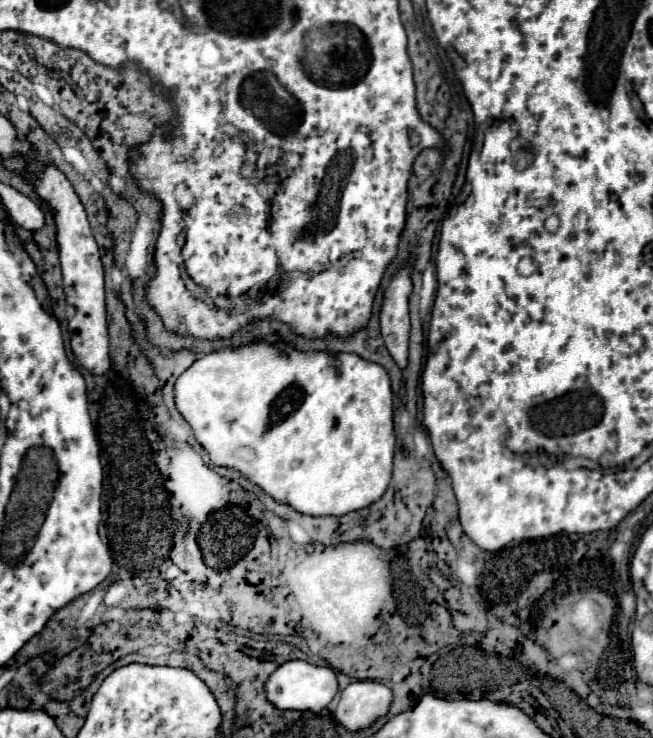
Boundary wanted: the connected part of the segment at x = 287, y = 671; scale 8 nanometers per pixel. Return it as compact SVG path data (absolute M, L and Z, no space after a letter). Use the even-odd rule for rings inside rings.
M285 661L267 679L267 701L277 709L297 709L297 711L321 711L337 693L337 679L329 667L311 665L307 661Z

